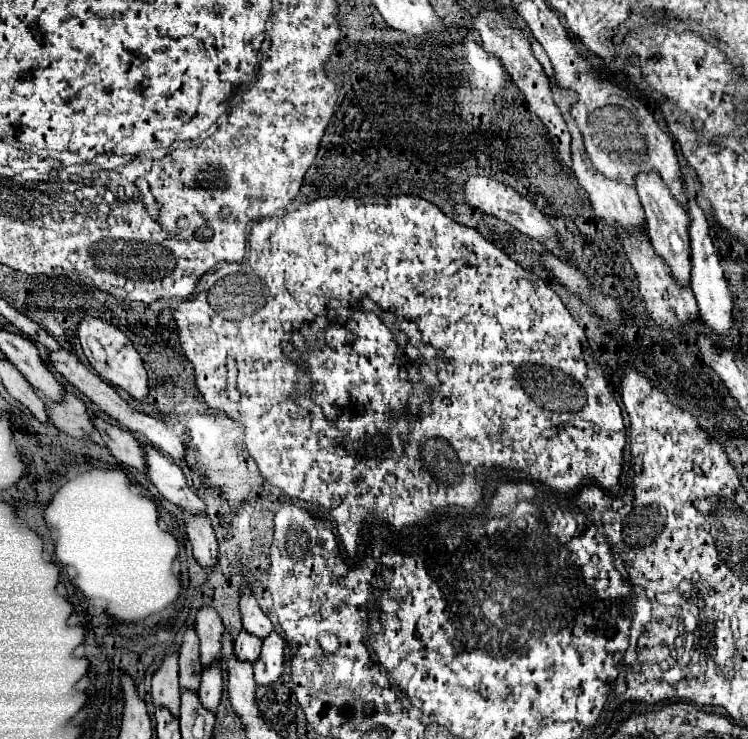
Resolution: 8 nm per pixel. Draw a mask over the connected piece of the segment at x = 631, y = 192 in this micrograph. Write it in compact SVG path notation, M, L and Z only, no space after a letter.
M550 84L550 86L552 86L552 92L554 92L554 102L556 102L558 110L562 112L562 116L564 116L564 120L566 120L566 124L568 124L568 130L570 130L570 134L572 134L572 170L574 170L574 174L576 174L580 186L588 192L590 202L592 202L592 208L594 208L594 214L600 216L600 218L604 218L606 224L610 224L610 226L612 226L614 222L618 222L620 226L644 226L644 220L646 220L646 218L644 218L644 208L642 208L642 204L640 204L640 198L638 198L634 186L624 184L624 182L620 182L620 180L604 178L604 174L598 172L598 170L592 166L592 162L588 160L584 142L582 142L582 138L580 138L580 130L576 128L576 122L574 122L572 116L570 116L570 108L572 108L572 104L576 102L576 96L572 96L572 92L564 92L564 88L556 88L554 84Z

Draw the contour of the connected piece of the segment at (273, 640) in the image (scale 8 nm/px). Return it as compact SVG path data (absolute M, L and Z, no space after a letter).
M272 632L262 642L262 656L254 662L254 678L258 686L272 686L284 672L284 640Z

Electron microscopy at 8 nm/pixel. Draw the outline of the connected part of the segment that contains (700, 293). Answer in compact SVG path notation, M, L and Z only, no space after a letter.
M684 190L684 196L688 198L688 218L690 218L690 226L688 226L688 234L690 234L690 260L692 260L692 278L690 278L690 286L694 290L694 296L698 300L698 308L700 308L700 316L704 318L704 322L718 334L724 336L732 330L732 296L728 290L728 282L722 274L722 266L718 262L716 256L716 248L708 236L708 222L704 212L700 210L700 206L696 204L696 200L692 200L688 196L688 192Z

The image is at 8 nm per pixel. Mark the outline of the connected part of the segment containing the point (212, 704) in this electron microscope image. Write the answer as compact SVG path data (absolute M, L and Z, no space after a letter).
M212 664L212 666L204 668L198 698L200 698L202 706L208 708L208 710L212 710L214 714L216 714L216 708L220 704L222 690L224 690L224 682L222 680L224 680L222 678L222 668L218 664Z

